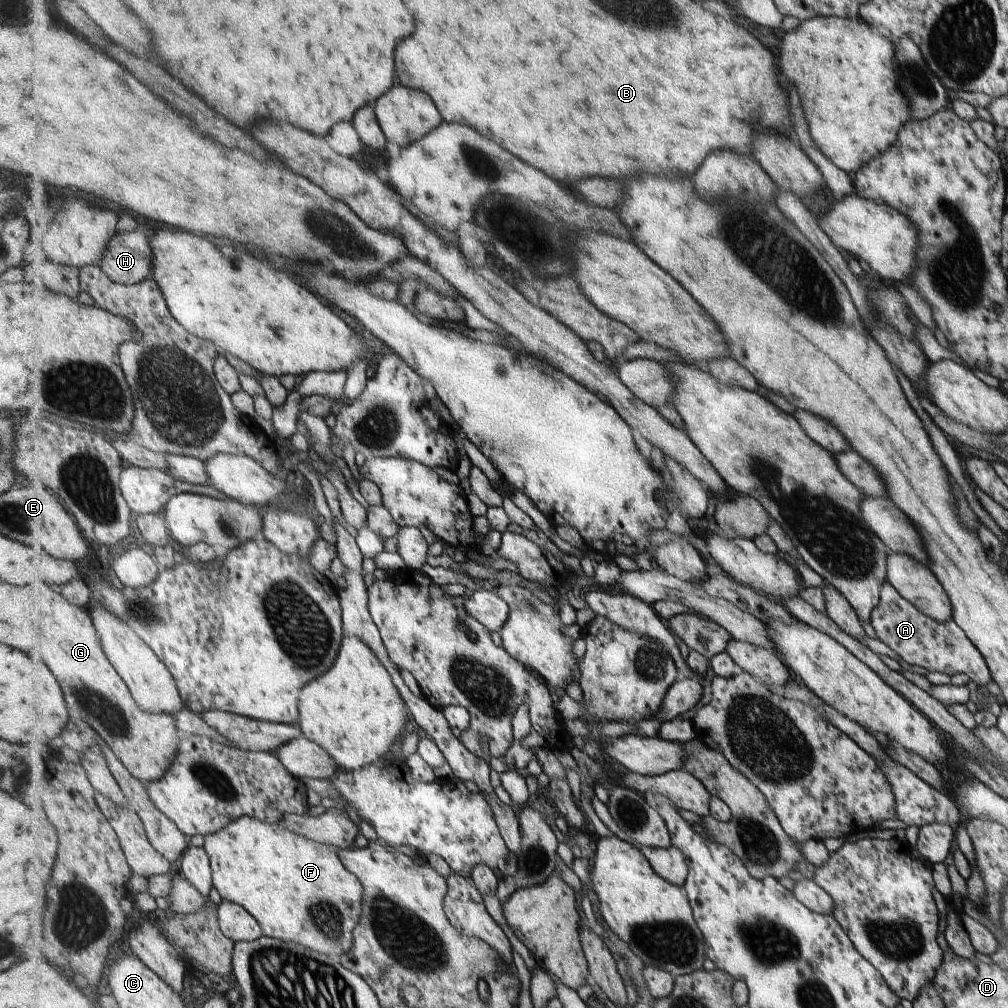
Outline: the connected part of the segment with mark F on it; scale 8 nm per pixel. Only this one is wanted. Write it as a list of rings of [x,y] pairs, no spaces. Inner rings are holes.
[[[251,817],[240,818],[218,833],[207,835],[203,847],[210,854],[214,870],[214,886],[221,895],[221,898],[231,899],[233,902],[244,906],[259,921],[265,935],[268,937],[275,936],[275,938],[281,938],[281,940],[295,940],[295,942],[299,942],[299,944],[303,944],[307,948],[319,950],[323,954],[345,954],[345,952],[349,952],[353,948],[354,930],[362,918],[366,888],[363,886],[361,879],[344,865],[340,856],[343,848],[311,840],[303,835],[294,833],[279,823],[263,822],[262,820]]]

